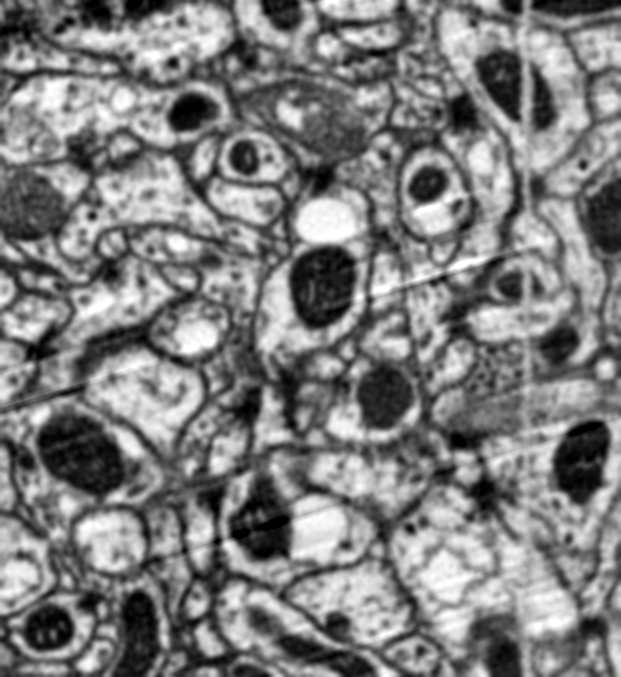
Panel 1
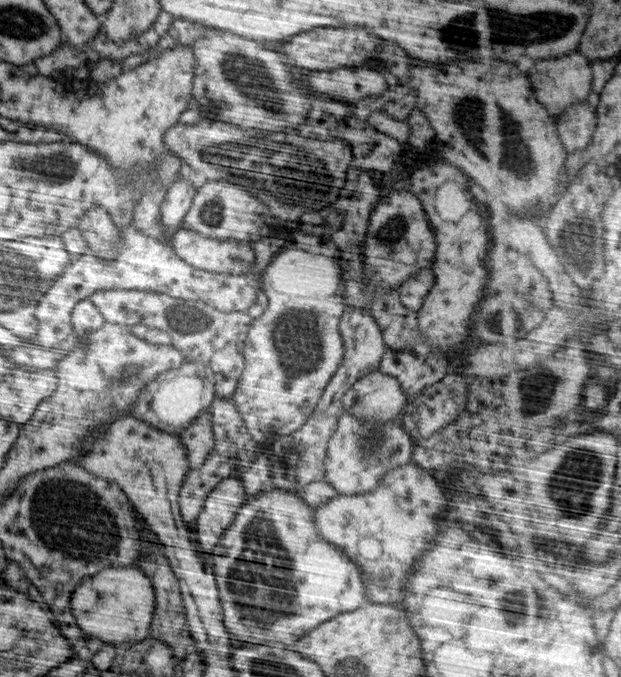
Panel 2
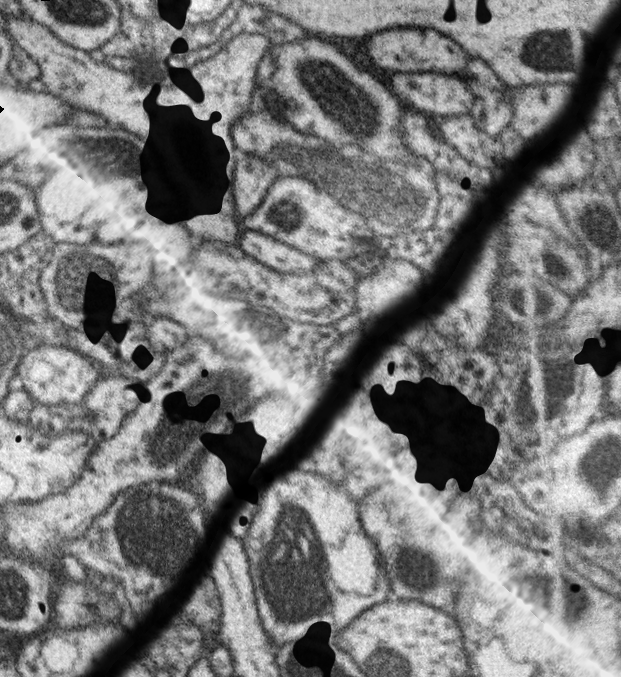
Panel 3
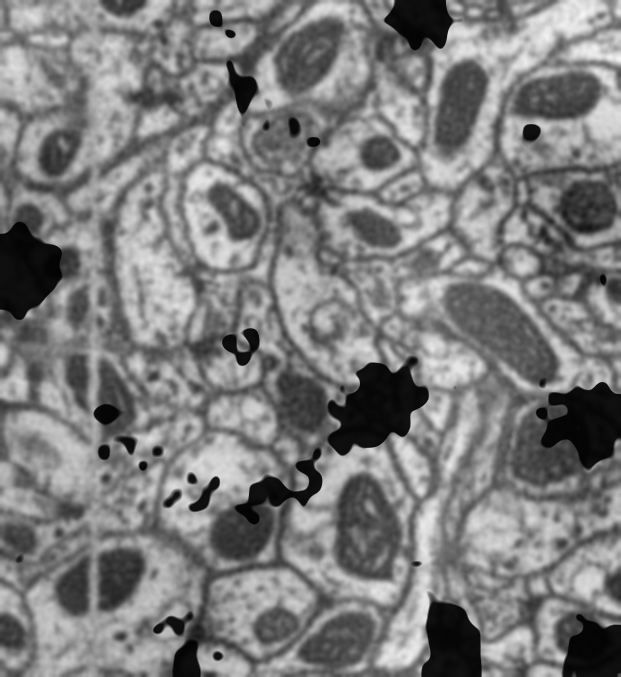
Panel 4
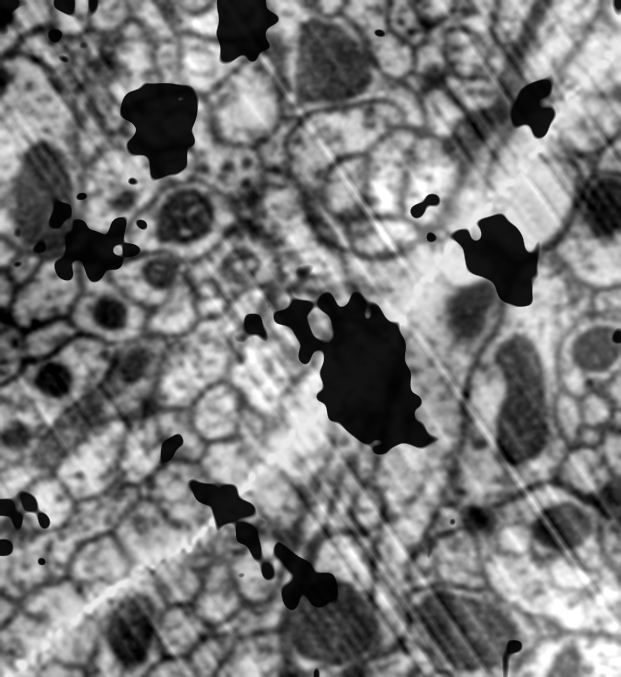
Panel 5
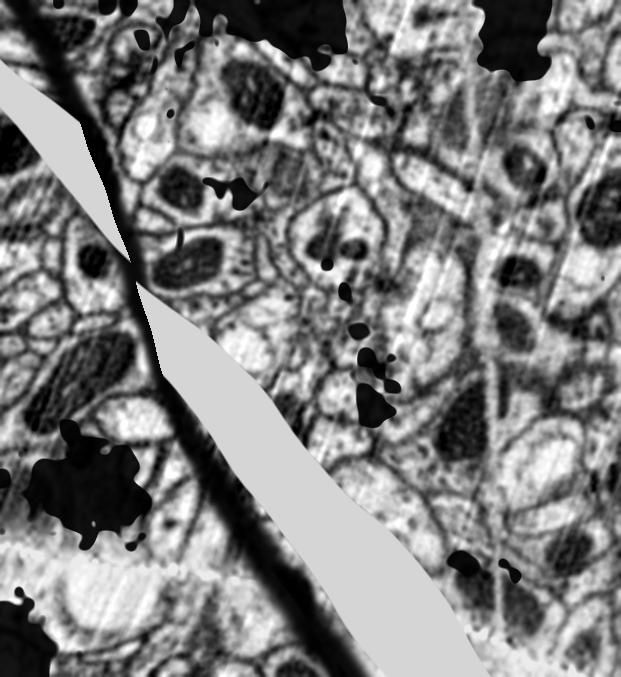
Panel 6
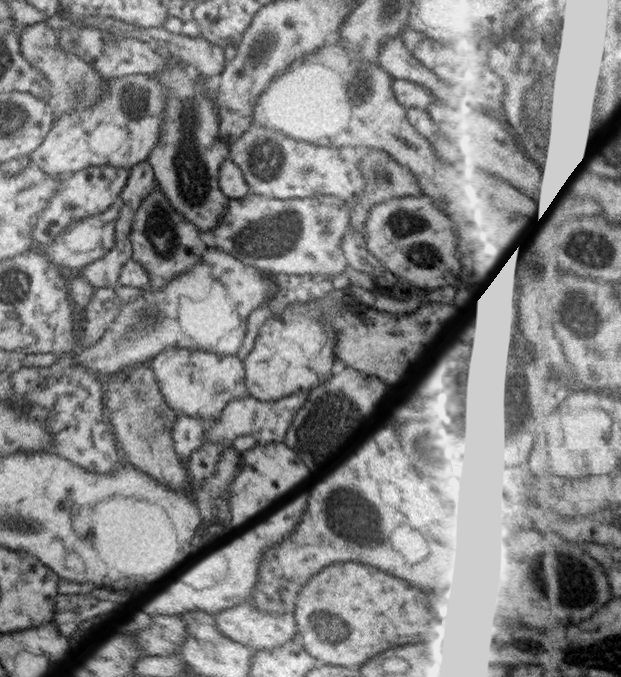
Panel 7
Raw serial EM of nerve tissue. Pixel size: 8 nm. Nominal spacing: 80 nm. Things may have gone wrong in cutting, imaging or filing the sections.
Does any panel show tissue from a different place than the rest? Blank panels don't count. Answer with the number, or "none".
5

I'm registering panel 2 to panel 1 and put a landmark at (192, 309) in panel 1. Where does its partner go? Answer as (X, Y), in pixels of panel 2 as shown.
(176, 369)

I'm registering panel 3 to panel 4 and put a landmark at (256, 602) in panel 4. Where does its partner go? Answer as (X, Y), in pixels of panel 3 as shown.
(408, 641)

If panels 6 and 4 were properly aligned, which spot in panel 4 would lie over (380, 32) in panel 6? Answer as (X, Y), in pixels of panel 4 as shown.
(172, 9)

